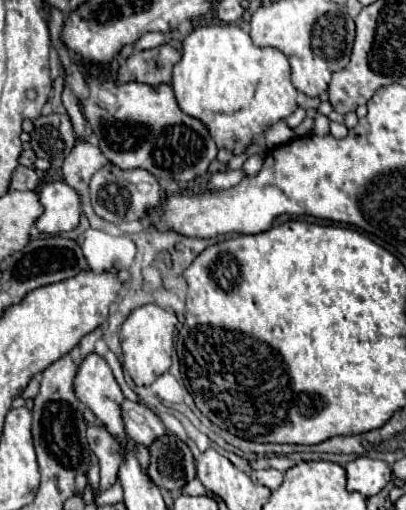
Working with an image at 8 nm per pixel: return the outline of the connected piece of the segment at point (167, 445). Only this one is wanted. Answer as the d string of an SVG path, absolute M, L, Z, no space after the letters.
M171 432L157 438L149 446L151 464L147 476L165 492L181 492L187 482L195 478L195 458L189 446Z

